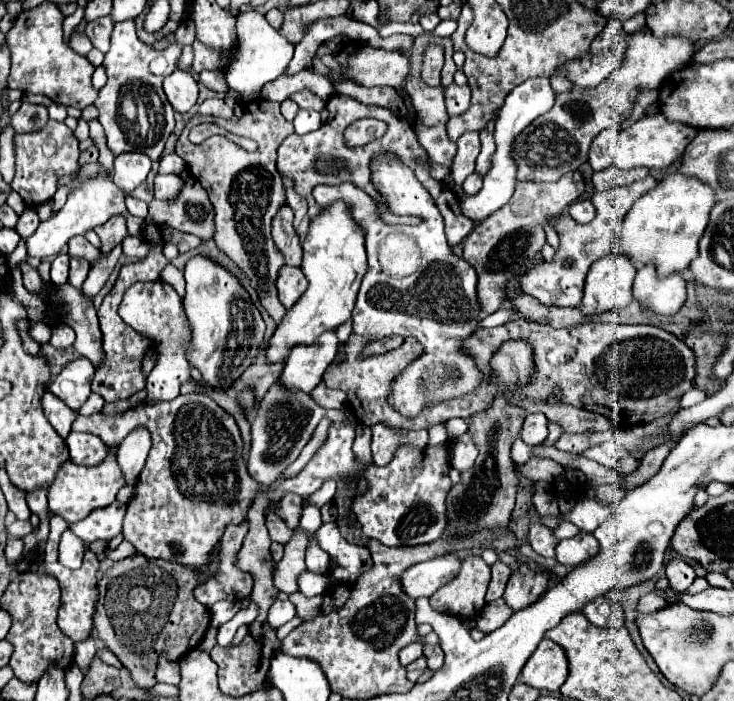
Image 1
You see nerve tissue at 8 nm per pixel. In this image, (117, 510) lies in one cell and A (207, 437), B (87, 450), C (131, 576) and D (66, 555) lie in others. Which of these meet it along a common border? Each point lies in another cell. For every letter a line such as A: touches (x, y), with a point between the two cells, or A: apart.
A: touches (123, 518)
B: apart
C: apart
D: touches (78, 537)

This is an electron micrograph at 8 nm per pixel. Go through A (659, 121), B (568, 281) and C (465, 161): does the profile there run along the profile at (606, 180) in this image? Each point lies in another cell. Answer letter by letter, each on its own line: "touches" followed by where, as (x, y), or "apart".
A: touches (630, 168)
B: touches (621, 186)
C: apart

